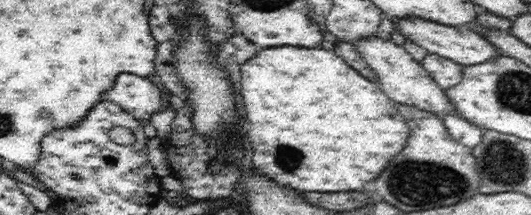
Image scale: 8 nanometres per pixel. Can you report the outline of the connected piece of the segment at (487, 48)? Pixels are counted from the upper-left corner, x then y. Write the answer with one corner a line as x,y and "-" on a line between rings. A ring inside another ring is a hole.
404,18
404,20
394,20
394,30
397,29
406,39
416,43
429,53
437,54
440,57
448,58
458,64
469,66
486,62
490,58
497,56
492,43
478,31
466,30
466,28
454,28
454,26
444,26
438,22
426,22
422,18

